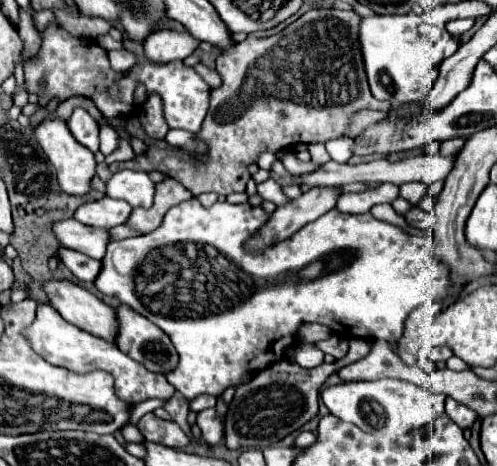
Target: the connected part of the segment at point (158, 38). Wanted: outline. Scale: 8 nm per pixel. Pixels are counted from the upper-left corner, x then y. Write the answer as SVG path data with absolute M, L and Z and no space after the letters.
M167 30L167 32L153 32L143 44L143 52L149 62L163 64L187 58L189 54L193 54L197 46L199 42L189 32Z

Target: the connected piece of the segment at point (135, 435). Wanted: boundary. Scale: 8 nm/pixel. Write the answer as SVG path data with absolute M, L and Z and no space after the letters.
M133 424L123 426L123 430L119 430L119 432L121 432L121 436L123 436L123 440L125 440L125 442L143 442L141 432L139 432L139 430L137 430L137 426L133 426Z

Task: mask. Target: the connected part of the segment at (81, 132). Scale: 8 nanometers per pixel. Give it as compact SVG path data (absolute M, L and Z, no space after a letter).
M75 108L71 118L67 120L71 134L75 136L75 140L83 146L87 146L91 152L99 150L99 124L89 116L87 110L83 108Z

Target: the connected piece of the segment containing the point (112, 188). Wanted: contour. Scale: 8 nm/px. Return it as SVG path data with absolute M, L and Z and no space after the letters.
M119 170L107 182L107 196L129 202L129 206L149 208L153 204L155 184L145 172L137 170Z

